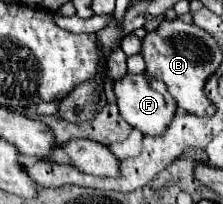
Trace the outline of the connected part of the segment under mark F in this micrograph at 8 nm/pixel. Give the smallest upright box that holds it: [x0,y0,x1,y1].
[113,73,175,135]

